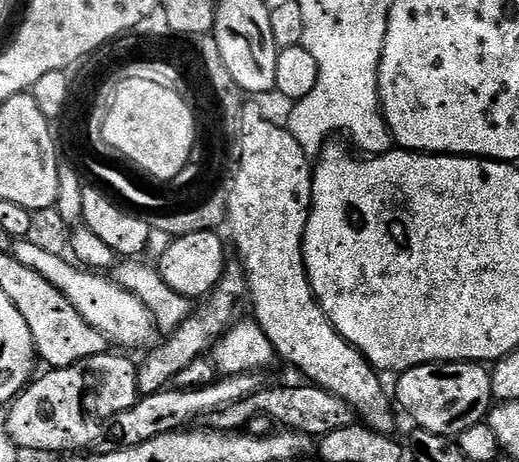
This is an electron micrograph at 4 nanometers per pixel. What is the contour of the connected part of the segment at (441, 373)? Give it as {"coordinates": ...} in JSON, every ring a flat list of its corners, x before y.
{"coordinates":[[442,361,431,365,413,365,403,370,396,381,394,397,416,420,419,428,434,435,459,438,466,427,481,424,494,405,492,375,483,364,474,361]]}

